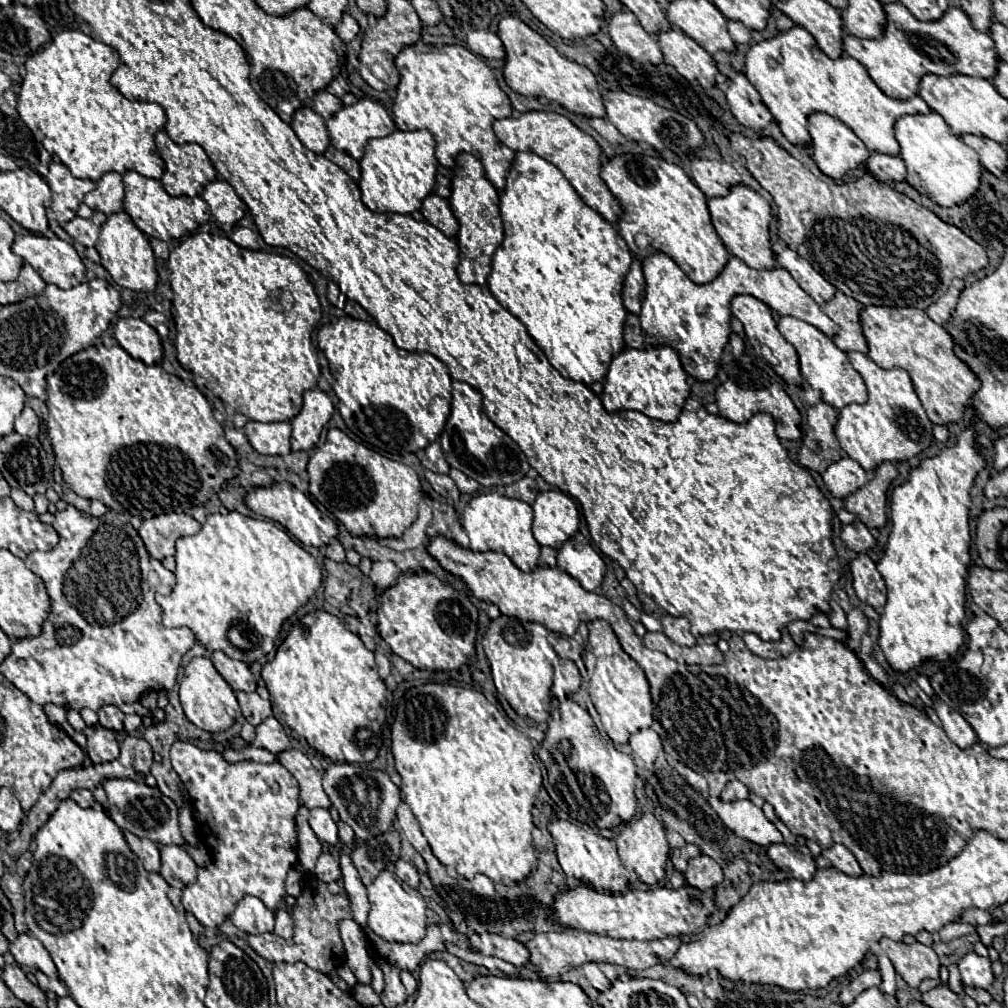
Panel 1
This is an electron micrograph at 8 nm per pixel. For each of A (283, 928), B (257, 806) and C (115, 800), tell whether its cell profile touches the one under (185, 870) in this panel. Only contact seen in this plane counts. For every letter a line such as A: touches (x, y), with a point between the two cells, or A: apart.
A: apart
B: touches (193, 881)
C: touches (170, 844)

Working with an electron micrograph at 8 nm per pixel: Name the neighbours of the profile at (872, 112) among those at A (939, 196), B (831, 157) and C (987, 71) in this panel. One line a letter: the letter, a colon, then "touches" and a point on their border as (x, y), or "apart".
A: touches (897, 119)
B: touches (841, 122)
C: touches (875, 82)

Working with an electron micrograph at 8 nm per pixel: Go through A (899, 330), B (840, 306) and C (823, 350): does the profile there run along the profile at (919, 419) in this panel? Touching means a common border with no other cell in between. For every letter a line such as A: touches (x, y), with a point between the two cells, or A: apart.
A: touches (911, 382)
B: touches (857, 351)
C: touches (862, 381)

